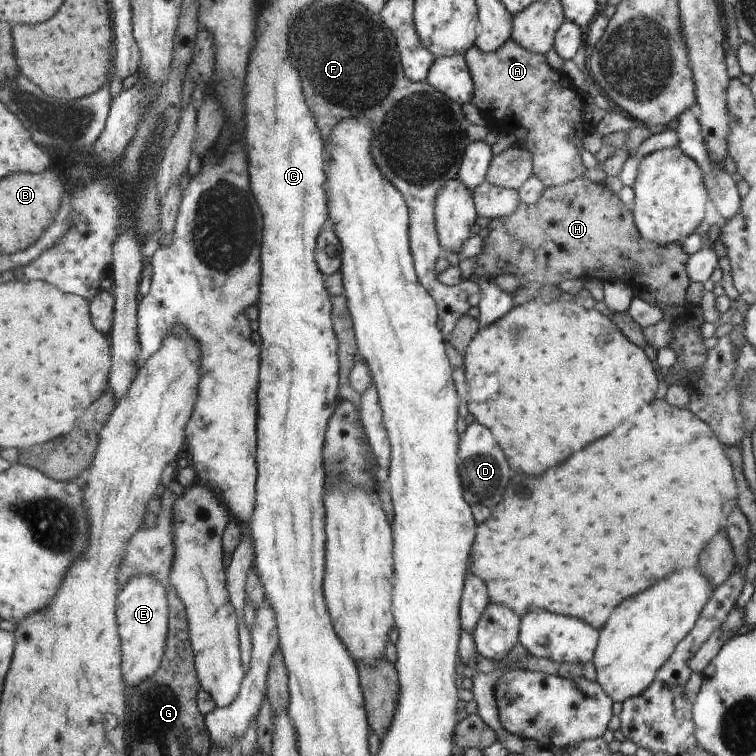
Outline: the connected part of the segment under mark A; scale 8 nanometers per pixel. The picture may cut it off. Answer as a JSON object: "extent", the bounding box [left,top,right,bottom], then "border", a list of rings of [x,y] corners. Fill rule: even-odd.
{"extent":[465,40,597,188],"border":[[[509,40],[501,49],[487,54],[483,54],[478,48],[472,46],[465,54],[465,58],[467,59],[468,67],[471,68],[472,79],[475,80],[475,97],[473,102],[481,113],[481,116],[485,119],[485,122],[487,123],[486,127],[490,131],[495,131],[498,135],[503,132],[506,135],[514,135],[516,137],[516,142],[514,144],[525,147],[529,151],[529,154],[532,156],[531,168],[533,175],[543,183],[545,188],[564,185],[568,182],[576,181],[578,178],[585,177],[587,168],[584,166],[580,156],[580,151],[583,148],[582,140],[584,140],[586,135],[593,132],[597,126],[591,121],[585,120],[585,117],[583,116],[583,107],[585,104],[582,104],[580,94],[576,92],[576,88],[572,88],[572,84],[570,84],[570,80],[568,80],[569,77],[566,76],[564,72],[556,72],[556,70],[552,70],[544,54],[532,53],[531,51],[525,50],[514,40]]]}

